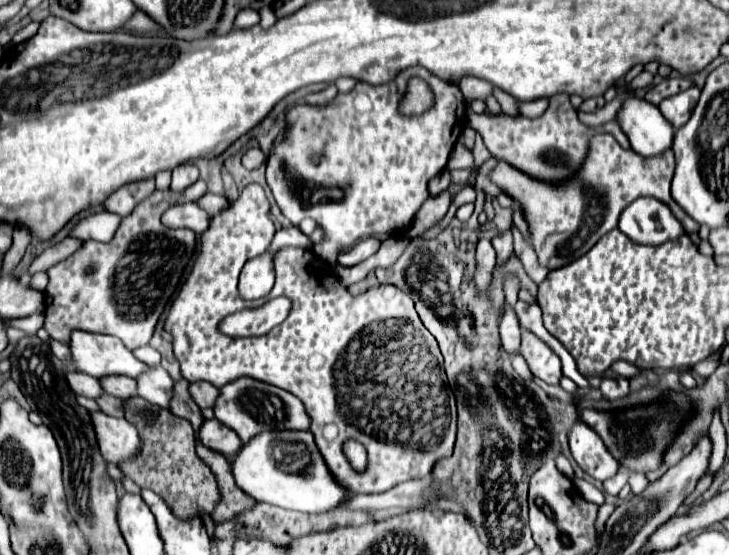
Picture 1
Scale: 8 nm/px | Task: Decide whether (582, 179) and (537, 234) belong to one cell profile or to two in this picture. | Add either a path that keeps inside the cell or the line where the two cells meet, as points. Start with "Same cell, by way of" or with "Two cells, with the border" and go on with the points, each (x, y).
Same cell, by way of (543, 222)

